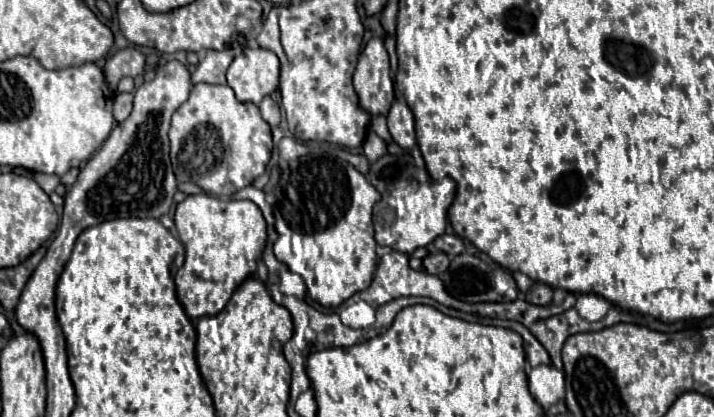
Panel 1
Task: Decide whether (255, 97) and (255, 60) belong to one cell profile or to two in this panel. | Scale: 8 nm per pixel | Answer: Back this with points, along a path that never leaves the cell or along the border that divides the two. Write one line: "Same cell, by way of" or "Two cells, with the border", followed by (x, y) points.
Same cell, by way of (253, 91)

